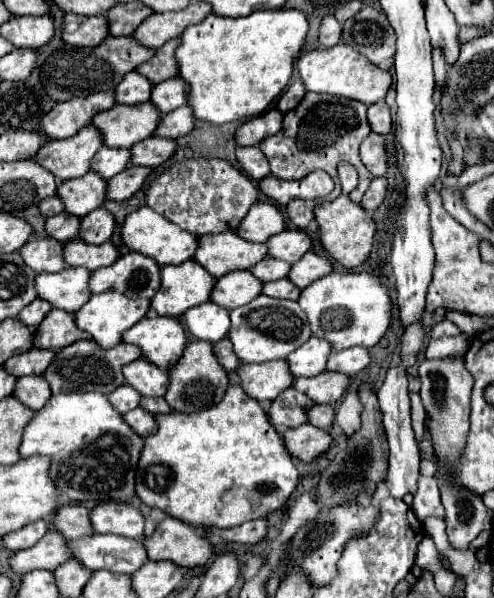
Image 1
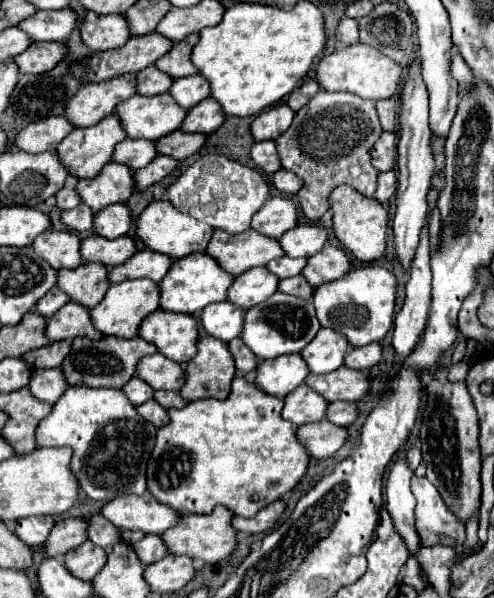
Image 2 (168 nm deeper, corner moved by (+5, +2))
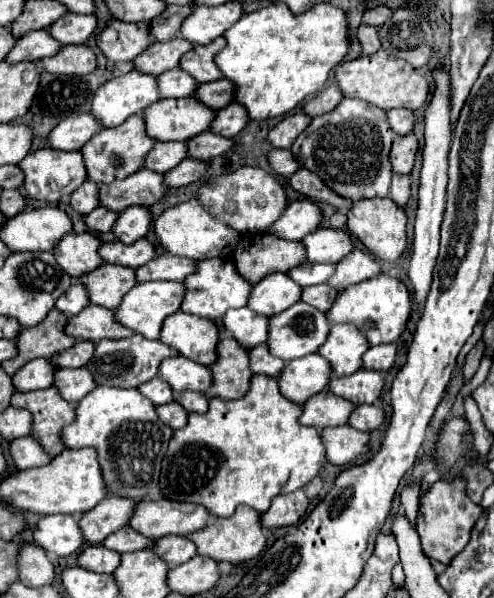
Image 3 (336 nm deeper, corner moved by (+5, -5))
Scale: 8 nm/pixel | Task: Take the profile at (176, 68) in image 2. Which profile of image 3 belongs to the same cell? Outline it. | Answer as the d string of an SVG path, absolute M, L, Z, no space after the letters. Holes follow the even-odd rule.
M216 38L212 44L194 46L186 56L180 60L180 68L188 72L196 82L212 82L220 78L220 70L214 64L214 56L218 48L224 48L224 38Z

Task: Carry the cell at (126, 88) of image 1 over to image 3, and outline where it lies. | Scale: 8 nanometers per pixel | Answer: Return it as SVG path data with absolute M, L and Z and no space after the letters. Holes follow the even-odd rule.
M174 68L168 72L162 72L160 76L156 76L158 82L158 92L162 98L186 98L192 96L192 92L196 90L196 80L192 80L192 76L188 76L184 70Z

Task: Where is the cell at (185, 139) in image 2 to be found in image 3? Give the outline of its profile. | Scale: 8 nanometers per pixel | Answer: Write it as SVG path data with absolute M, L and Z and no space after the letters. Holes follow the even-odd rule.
M202 132L194 138L190 138L186 142L188 146L188 156L194 158L194 160L210 160L210 158L216 158L220 154L224 154L228 148L232 148L232 140L224 138L224 136L216 136L212 132Z

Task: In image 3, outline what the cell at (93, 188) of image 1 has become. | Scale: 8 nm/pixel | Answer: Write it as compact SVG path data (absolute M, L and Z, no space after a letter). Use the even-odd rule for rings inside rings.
M136 170L124 180L114 180L112 184L100 186L100 206L122 212L128 206L150 206L164 196L166 188L162 184L162 174L152 170Z

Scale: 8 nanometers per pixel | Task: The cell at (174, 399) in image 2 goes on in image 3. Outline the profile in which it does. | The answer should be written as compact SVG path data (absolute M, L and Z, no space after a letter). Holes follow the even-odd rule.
M180 392L174 394L174 400L184 406L186 412L206 412L208 410L208 398L202 392Z

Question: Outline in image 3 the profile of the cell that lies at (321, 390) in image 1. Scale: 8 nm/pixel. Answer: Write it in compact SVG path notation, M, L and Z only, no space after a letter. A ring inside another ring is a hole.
M356 370L344 378L330 378L328 392L352 402L354 406L360 404L376 404L384 386L384 376L374 370Z

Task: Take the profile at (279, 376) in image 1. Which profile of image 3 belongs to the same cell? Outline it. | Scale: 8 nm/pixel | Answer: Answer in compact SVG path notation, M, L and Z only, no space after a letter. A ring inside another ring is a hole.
M318 354L290 360L276 378L280 394L296 404L304 404L304 400L322 392L328 380L328 364L324 364L324 358Z

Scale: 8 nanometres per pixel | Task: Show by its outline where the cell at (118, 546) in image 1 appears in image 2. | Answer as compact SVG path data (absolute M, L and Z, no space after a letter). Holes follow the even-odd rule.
M146 535L140 543L134 545L134 551L138 553L140 561L144 565L150 565L150 563L156 563L160 559L164 559L168 553L168 547L164 545L162 537L160 535Z

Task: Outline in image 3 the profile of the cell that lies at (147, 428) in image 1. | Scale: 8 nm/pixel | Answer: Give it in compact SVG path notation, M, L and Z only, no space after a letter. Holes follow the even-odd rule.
M174 402L156 406L156 412L158 412L158 418L160 418L166 426L170 426L172 430L178 430L178 428L182 428L182 426L186 424L186 416L188 416L188 414L184 412L184 408L180 408L180 406L174 404Z

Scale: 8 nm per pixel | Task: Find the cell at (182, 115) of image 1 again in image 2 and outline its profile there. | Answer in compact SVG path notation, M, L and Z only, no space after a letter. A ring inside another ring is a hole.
M208 97L206 101L202 101L200 105L192 107L188 111L188 117L182 123L184 131L190 133L214 133L222 123L224 123L224 113L220 113L220 105L216 105L216 101L212 101L212 97Z

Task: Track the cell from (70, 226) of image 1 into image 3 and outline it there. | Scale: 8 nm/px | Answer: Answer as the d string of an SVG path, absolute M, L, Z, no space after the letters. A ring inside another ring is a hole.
M98 206L84 216L84 224L90 232L110 232L116 218L118 218L116 212L108 212L108 208Z

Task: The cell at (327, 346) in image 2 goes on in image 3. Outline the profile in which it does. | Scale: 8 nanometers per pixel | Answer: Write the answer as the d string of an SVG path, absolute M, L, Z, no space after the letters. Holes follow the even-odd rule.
M340 324L330 328L328 340L318 348L318 354L328 360L332 376L348 376L362 368L362 354L368 350L368 342L356 328L344 328Z

